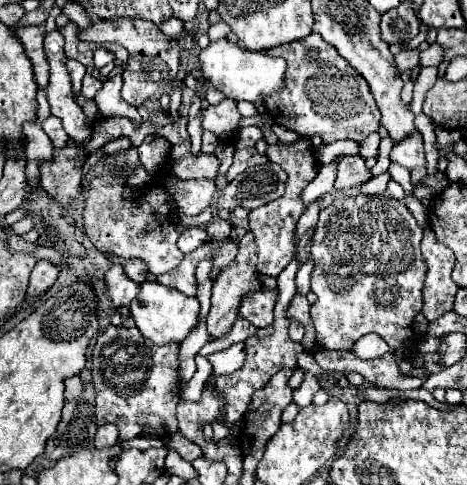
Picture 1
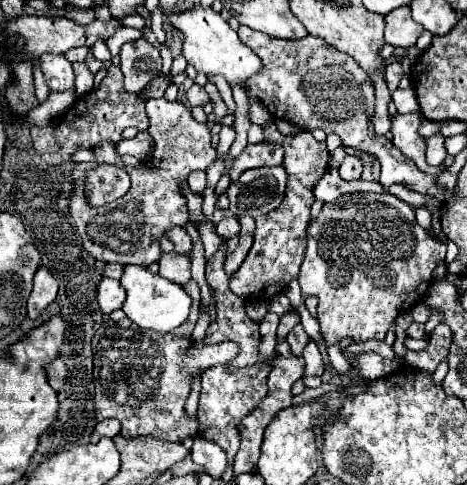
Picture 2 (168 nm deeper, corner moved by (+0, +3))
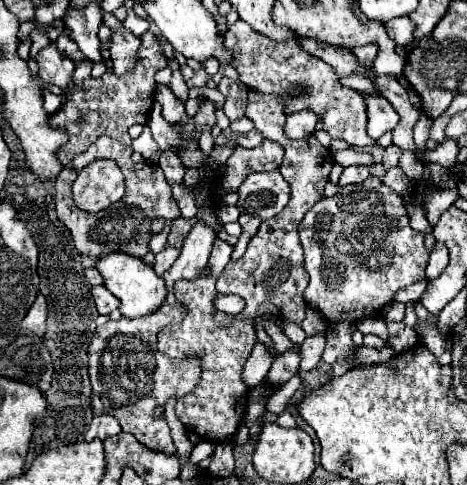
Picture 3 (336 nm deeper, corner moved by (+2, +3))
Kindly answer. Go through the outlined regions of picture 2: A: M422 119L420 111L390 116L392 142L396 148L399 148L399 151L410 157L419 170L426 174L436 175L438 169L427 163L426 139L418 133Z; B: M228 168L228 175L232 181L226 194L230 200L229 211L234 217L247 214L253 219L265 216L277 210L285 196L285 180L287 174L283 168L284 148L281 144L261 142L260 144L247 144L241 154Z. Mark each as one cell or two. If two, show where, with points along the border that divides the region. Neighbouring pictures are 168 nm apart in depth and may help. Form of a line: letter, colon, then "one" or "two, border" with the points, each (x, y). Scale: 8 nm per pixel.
A: one
B: two, border (281, 165), (252, 167), (246, 169), (232, 181)

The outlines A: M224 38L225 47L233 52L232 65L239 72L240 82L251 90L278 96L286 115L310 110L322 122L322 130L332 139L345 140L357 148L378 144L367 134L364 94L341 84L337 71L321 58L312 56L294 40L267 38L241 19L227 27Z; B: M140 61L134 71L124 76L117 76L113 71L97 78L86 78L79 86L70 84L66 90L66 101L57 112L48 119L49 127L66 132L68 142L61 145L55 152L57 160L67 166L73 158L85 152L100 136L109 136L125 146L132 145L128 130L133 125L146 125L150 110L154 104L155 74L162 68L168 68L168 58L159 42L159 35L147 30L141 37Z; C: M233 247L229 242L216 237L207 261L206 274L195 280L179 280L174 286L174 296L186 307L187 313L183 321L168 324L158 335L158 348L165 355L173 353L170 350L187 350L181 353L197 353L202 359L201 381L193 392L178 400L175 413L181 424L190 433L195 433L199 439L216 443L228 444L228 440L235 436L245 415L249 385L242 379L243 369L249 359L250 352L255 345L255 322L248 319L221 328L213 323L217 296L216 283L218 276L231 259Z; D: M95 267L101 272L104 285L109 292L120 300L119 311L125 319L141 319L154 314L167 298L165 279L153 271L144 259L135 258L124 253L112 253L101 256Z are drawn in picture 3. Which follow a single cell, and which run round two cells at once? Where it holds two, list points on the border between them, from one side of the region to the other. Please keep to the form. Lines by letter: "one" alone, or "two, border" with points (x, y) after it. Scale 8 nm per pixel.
A: one
B: one
C: one
D: one

